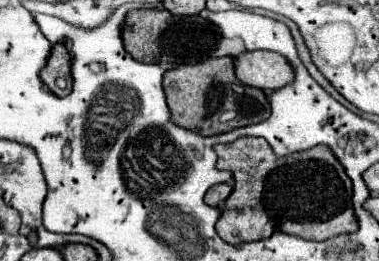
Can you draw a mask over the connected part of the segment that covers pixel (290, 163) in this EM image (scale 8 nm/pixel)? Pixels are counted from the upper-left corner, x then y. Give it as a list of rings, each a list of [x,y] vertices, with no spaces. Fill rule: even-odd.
[[[241,137],[227,145],[215,145],[213,149],[219,155],[217,167],[233,171],[235,187],[233,191],[231,185],[225,183],[211,187],[205,195],[205,203],[221,207],[227,199],[217,221],[217,233],[231,245],[271,237],[275,225],[287,235],[311,241],[353,233],[359,227],[351,207],[353,185],[327,145],[315,145],[293,155],[277,157],[265,139]]]

